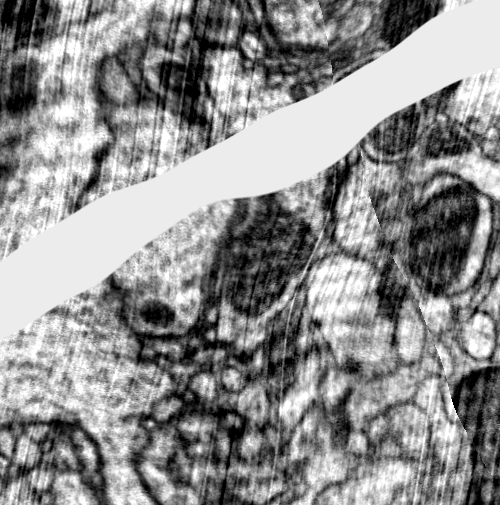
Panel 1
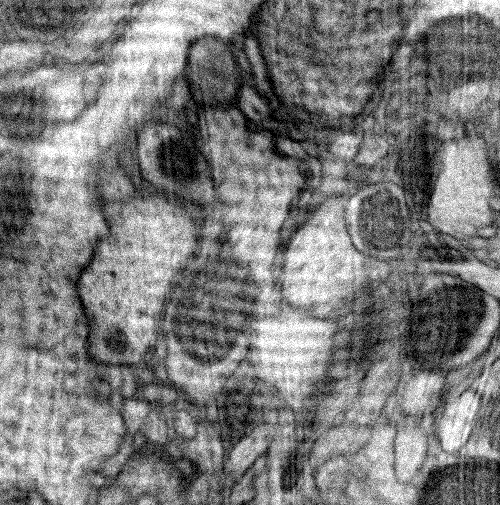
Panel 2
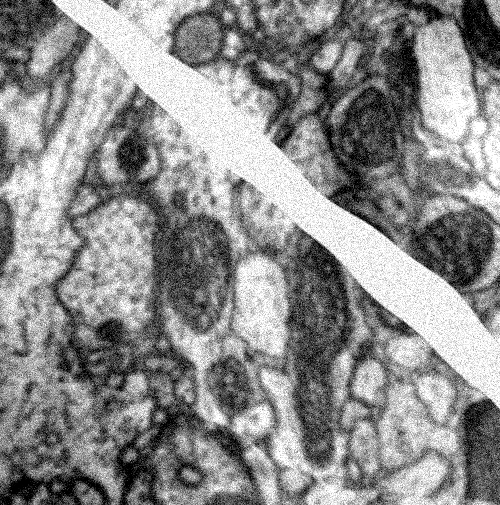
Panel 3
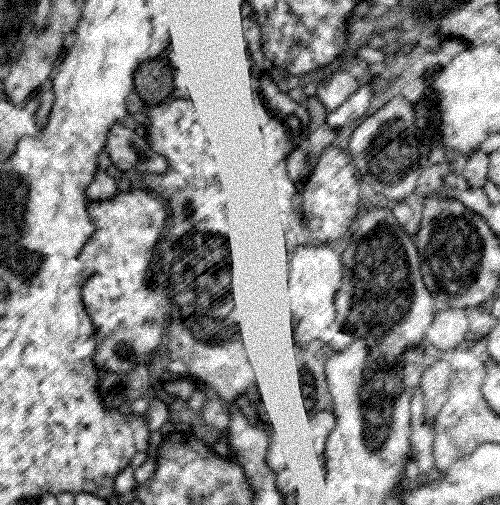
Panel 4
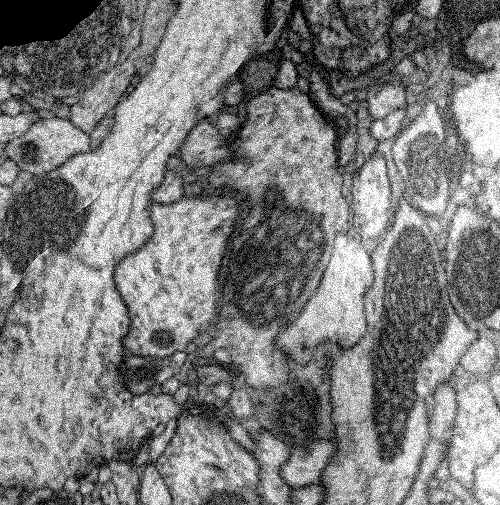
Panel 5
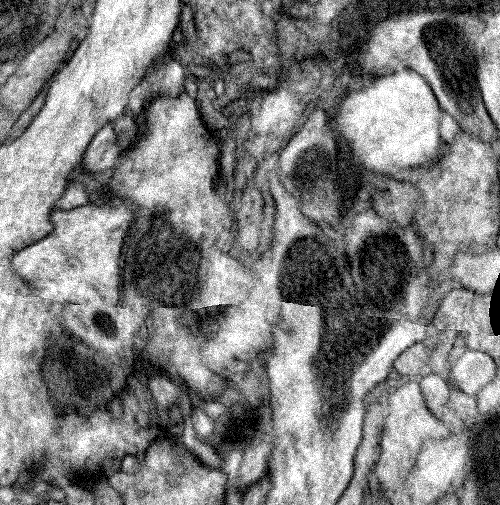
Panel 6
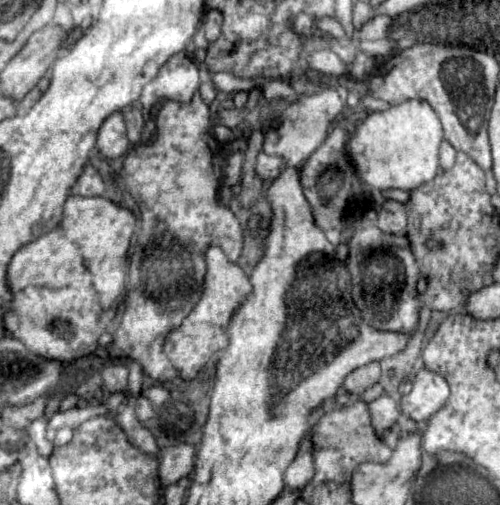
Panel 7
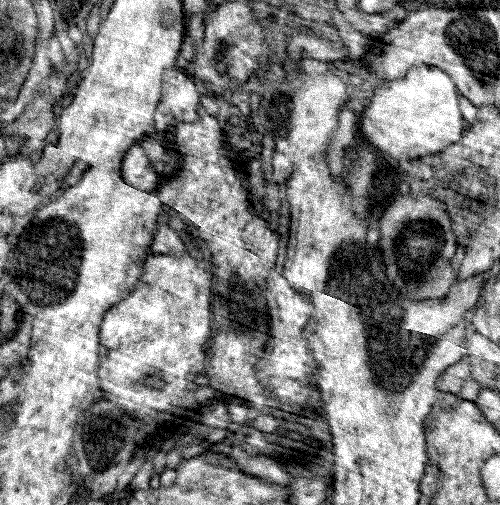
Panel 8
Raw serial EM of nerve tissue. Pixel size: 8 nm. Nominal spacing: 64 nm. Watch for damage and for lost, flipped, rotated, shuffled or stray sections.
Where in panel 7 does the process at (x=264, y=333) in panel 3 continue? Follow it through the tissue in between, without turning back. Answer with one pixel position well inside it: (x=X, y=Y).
(x=189, y=347)

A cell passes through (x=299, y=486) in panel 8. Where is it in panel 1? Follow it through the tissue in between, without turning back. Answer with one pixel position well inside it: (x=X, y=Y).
(x=306, y=389)

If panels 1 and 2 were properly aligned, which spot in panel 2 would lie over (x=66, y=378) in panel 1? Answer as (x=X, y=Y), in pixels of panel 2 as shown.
(x=29, y=435)

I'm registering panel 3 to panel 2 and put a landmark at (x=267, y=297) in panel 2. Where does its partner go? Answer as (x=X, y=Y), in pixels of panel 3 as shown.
(x=239, y=240)

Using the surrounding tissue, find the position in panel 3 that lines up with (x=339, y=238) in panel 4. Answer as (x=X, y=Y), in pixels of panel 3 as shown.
(x=276, y=245)

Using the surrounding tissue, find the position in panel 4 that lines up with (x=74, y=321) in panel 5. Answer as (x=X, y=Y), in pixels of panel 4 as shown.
(x=35, y=345)

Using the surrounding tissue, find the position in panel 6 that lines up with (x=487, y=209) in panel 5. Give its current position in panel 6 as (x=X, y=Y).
(x=392, y=218)

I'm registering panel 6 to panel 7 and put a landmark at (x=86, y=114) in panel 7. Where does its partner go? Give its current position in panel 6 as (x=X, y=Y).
(x=74, y=134)

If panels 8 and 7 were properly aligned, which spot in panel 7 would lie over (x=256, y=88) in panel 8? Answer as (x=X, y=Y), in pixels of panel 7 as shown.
(x=258, y=87)

